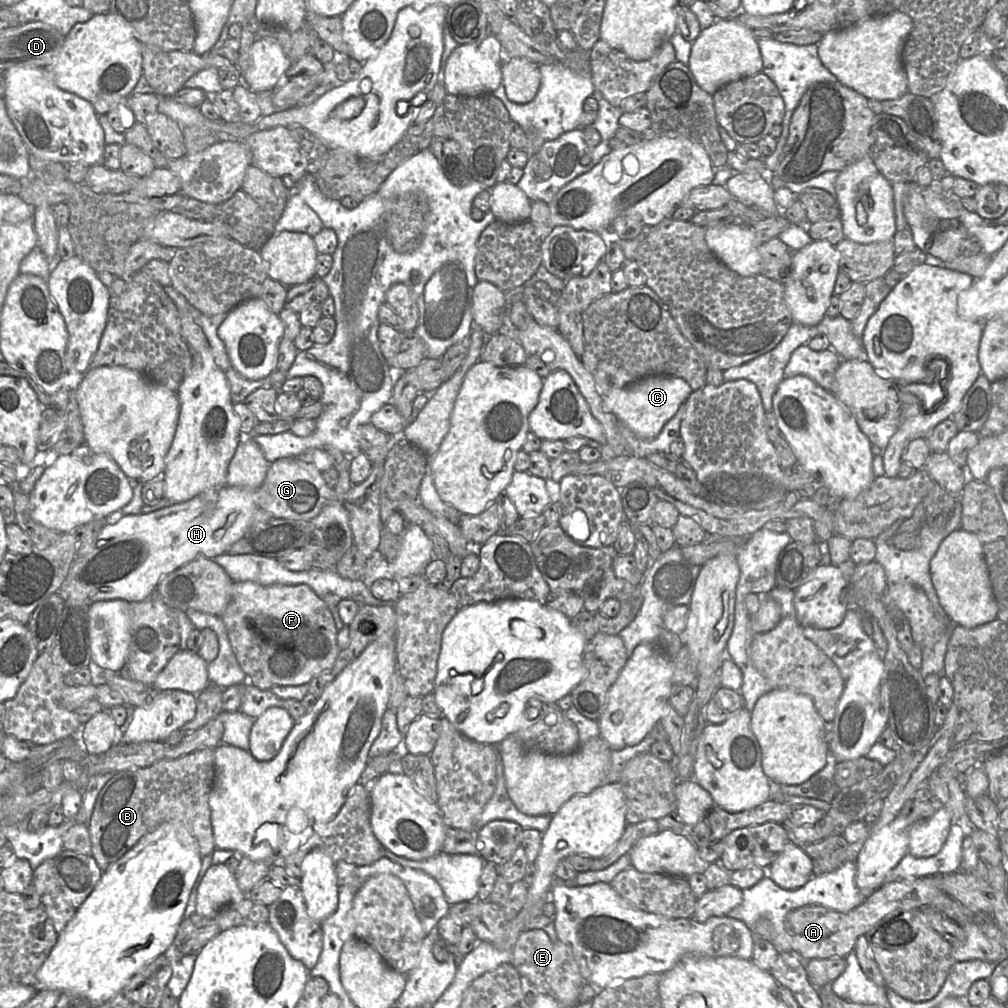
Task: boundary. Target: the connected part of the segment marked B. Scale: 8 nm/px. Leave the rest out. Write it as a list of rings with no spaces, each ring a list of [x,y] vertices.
[[[206,748],[177,758],[162,759],[147,767],[117,772],[101,789],[87,823],[92,857],[104,872],[146,834],[168,822],[183,823],[194,836],[200,855],[212,854],[215,841],[209,796],[215,767],[215,748]]]

